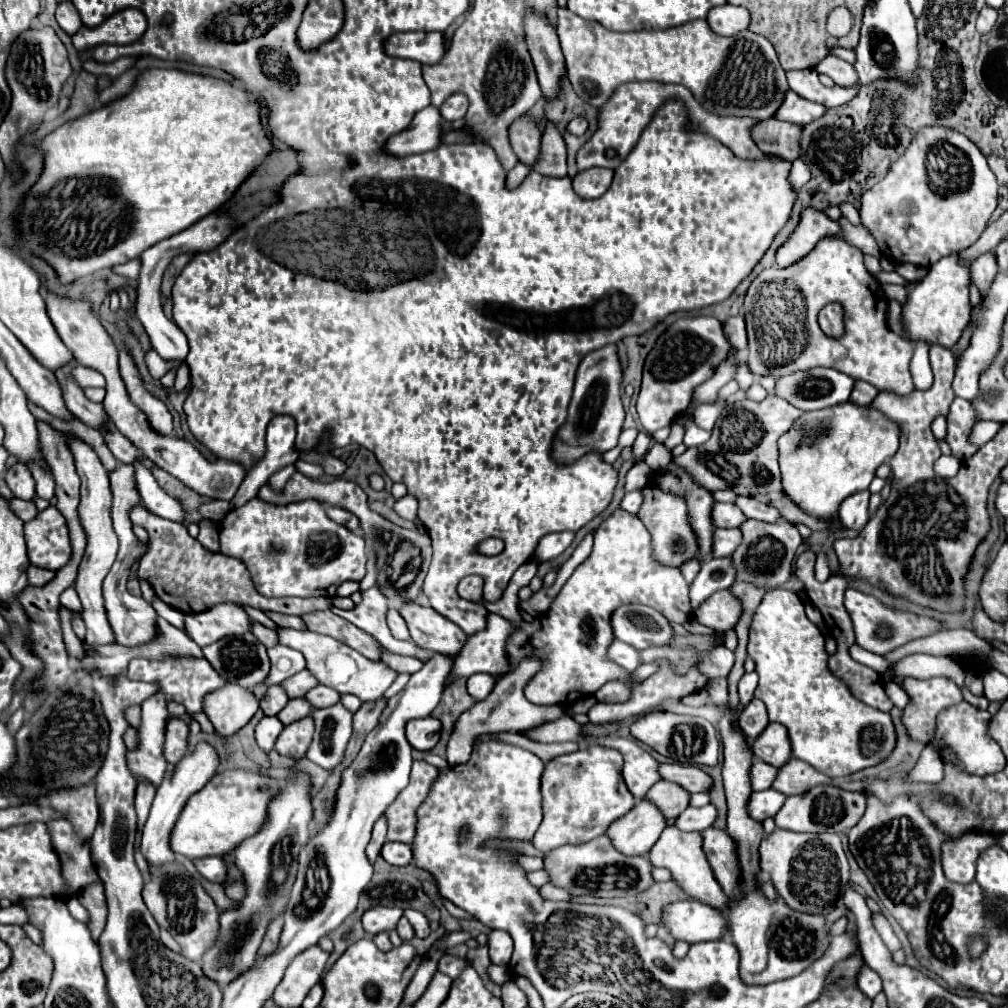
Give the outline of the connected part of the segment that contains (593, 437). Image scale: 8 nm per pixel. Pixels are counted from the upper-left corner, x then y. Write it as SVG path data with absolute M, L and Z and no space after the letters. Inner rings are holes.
M604 346L586 354L576 372L576 386L568 418L560 426L552 442L552 460L556 464L570 464L590 452L606 452L616 446L618 434L624 422L624 408L620 400L620 382L622 370L616 354L616 346Z

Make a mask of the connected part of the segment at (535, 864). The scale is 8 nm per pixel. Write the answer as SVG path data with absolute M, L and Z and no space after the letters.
M516 856L514 858L518 864L520 864L520 868L526 868L526 870L542 870L542 858L538 858L538 856Z

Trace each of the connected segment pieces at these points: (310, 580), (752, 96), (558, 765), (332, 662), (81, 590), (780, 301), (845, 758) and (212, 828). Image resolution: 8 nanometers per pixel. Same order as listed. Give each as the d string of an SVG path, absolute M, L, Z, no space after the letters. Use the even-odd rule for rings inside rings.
M258 496L224 516L220 552L246 564L261 595L272 596L272 590L284 590L284 597L300 598L326 596L328 590L336 590L330 586L354 578L362 580L368 558L364 538L354 538L354 532L346 526L332 522L318 500L278 506Z
M558 10L558 38L566 58L568 80L574 92L592 106L604 106L620 84L626 82L664 82L664 84L682 84L686 86L694 98L712 114L718 116L750 116L756 120L772 118L782 98L788 90L786 72L782 70L778 56L772 44L750 30L730 36L718 36L710 30L706 20L692 20L678 28L666 30L650 30L650 32L610 32L598 22L586 22L572 14L570 10Z
M590 744L562 758L554 758L554 762L546 764L546 770L542 774L544 820L532 840L536 850L550 852L562 844L582 844L582 842L590 842L592 838L604 834L610 822L624 816L634 806L634 796L630 794L628 788L620 788L620 784L622 784L622 754L614 748Z
M278 626L276 634L278 634L280 644L284 644L288 648L294 648L294 650L304 654L306 668L318 678L320 684L324 684L328 688L334 688L340 694L354 694L360 700L374 702L386 692L386 688L394 682L394 678L398 674L396 670L392 670L384 662L372 662L372 660L364 658L362 654L358 654L356 650L352 650L350 646L334 640L332 636L318 634L318 632L312 632L308 628L306 630L294 630L294 628Z
M78 440L78 442L70 442L74 460L76 460L76 470L78 476L82 480L84 486L80 486L80 506L78 506L78 518L82 524L82 530L86 534L86 552L82 556L82 562L78 566L78 578L76 578L76 592L82 600L82 618L86 622L86 638L84 642L88 646L102 646L102 644L110 644L114 642L114 636L110 634L110 624L106 622L106 610L104 610L104 600L102 600L102 580L108 574L110 566L114 564L116 552L118 552L118 538L112 530L112 522L110 522L110 506L112 506L112 494L110 494L110 482L108 482L108 472L104 470L104 466L100 464L98 456L94 454L94 450Z
M834 236L834 238L822 238L822 242L818 242L814 246L812 252L808 252L802 260L798 260L796 264L788 266L788 268L766 268L762 270L750 284L748 292L746 292L746 298L744 298L744 318L746 318L746 330L748 330L748 366L754 374L772 374L774 378L780 378L782 374L790 374L790 370L810 370L810 366L826 366L826 368L834 368L834 370L840 370L856 380L864 380L864 382L870 382L872 386L876 386L878 390L892 390L896 394L910 394L914 390L914 384L912 384L912 376L910 376L910 370L908 370L908 364L910 364L910 358L914 354L914 344L910 344L910 340L906 340L904 336L900 334L894 334L892 330L888 330L888 324L886 324L886 308L888 308L888 300L886 300L886 294L882 290L882 286L876 282L876 278L864 268L864 262L862 262L862 252L856 248L856 246L850 246L844 238L840 236ZM828 302L840 302L844 306L844 322L846 322L846 334L842 338L830 338L830 336L824 336L824 332L820 330L818 322L816 322L816 316L818 316L818 310L822 310Z
M778 588L762 598L750 626L748 656L756 662L756 674L760 676L754 696L766 704L770 722L778 722L788 728L794 758L808 762L828 778L840 778L840 776L848 776L852 772L864 770L868 766L874 766L892 752L896 734L894 734L894 724L890 720L890 714L870 708L864 702L856 700L850 694L850 690L844 686L844 682L838 680L828 670L824 636L806 618L804 604L794 592Z
M226 770L216 774L202 790L188 798L170 834L170 848L190 860L232 852L238 842L262 828L262 822L266 820L266 806L278 792L278 786L278 780L244 770Z

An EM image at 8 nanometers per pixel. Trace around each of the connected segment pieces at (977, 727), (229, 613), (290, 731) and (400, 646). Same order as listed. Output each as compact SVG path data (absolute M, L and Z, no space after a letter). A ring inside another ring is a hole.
M960 702L958 706L952 706L938 716L938 734L932 744L934 744L936 752L942 752L944 748L954 750L966 772L972 772L978 776L1000 772L1006 766L1006 758L1004 758L1000 746L988 738L988 734L986 734L988 722L990 722L990 712L986 712L986 710L982 712L974 706L970 706L968 702Z
M226 602L200 614L186 614L184 630L198 646L206 646L218 638L248 632L250 622L240 604Z
M312 716L284 726L284 730L280 732L280 736L276 740L278 754L288 756L288 758L304 758L310 742L312 742L312 734L314 734Z
M372 586L366 592L362 592L362 602L358 606L354 606L352 610L336 610L336 608L332 608L332 610L338 616L352 622L354 626L358 626L360 630L372 634L390 652L404 654L404 656L416 656L422 662L426 662L426 658L430 658L430 654L418 650L414 642L400 642L390 634L390 628L386 622L388 598L380 592L378 586Z

